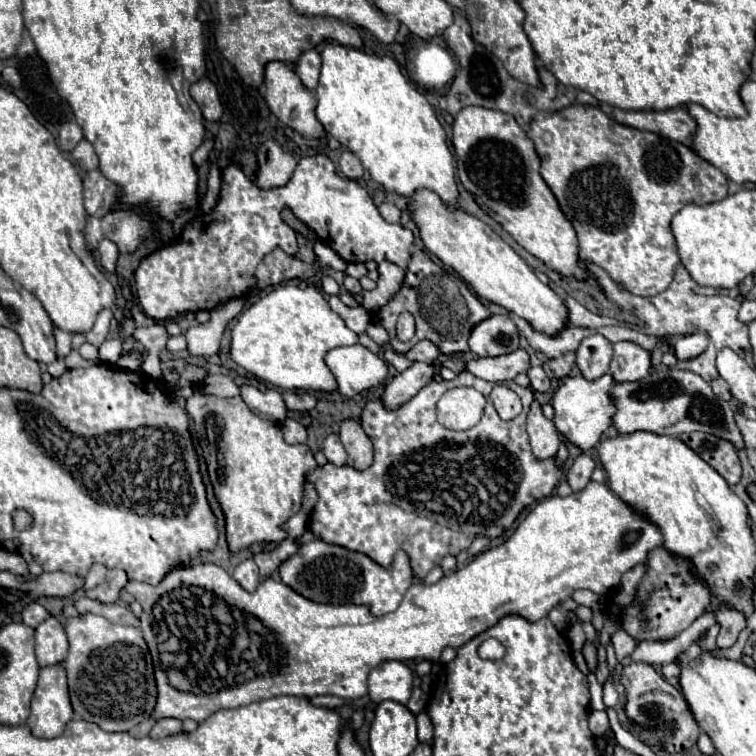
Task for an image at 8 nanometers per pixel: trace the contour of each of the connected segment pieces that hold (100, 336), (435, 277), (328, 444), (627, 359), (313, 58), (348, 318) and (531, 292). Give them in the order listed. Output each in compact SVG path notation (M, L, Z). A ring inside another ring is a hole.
M103 310L93 326L93 330L87 334L87 342L93 346L101 346L101 342L105 342L109 328L111 328L111 318L113 318L113 310Z
M415 250L411 254L411 262L405 272L401 290L373 314L373 322L383 324L383 328L389 332L391 348L397 354L407 354L407 350L411 350L419 340L431 340L443 354L451 356L469 350L467 340L471 330L489 316L491 316L489 308L467 288L467 284L459 276L437 266L423 250ZM403 312L411 312L415 316L417 332L411 342L399 342L395 336L395 324L399 314Z
M331 434L331 436L325 438L325 442L323 442L323 454L335 466L345 466L347 464L347 452L341 446L341 440L339 440L337 434Z
M633 342L615 344L611 360L611 376L615 382L643 380L651 370L651 354Z
M311 48L307 52L303 52L295 64L295 72L297 76L301 78L301 82L311 90L315 92L317 84L319 84L319 72L321 72L321 54Z
M329 296L327 302L329 302L331 310L337 312L337 314L343 318L343 322L345 322L353 332L363 334L363 332L367 330L367 326L369 326L369 312L367 312L363 306L359 306L359 308L349 308L349 306L345 306L345 304L339 300L339 296Z
M417 190L417 194L411 198L409 210L413 212L413 220L421 232L425 248L431 250L447 268L453 268L477 292L479 298L521 316L541 334L557 336L567 328L569 320L563 298L543 284L531 266L485 222L463 210L447 210L441 198L429 190Z

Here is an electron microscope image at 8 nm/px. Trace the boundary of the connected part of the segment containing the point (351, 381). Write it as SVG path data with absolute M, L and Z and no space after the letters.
M361 344L331 350L325 356L325 364L335 374L343 396L355 396L363 390L379 386L387 376L385 360Z

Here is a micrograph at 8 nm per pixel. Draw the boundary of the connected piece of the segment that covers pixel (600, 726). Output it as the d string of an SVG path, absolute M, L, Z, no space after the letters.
M592 711L588 718L589 728L595 738L602 738L610 729L609 718L605 711Z

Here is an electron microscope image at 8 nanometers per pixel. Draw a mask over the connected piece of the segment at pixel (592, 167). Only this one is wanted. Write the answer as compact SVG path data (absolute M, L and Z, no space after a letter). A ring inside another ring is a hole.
M573 104L561 112L551 114L549 118L541 120L541 122L531 122L529 128L529 138L535 142L537 154L541 158L541 176L547 182L547 186L553 190L555 198L559 200L561 208L565 210L567 218L573 222L575 230L577 230L577 238L579 238L579 258L583 262L593 262L603 266L605 270L609 270L611 278L621 282L627 290L633 290L633 294L645 294L645 296L653 296L659 294L661 290L665 290L671 280L673 280L673 272L675 266L679 264L679 254L677 254L677 246L675 246L675 238L671 234L671 218L687 204L711 204L711 202L719 202L727 196L727 178L723 176L721 170L717 170L713 164L709 164L707 160L703 160L699 154L695 154L691 148L683 146L681 142L673 142L669 138L663 138L659 134L653 132L643 132L625 124L619 124L613 116L605 114L601 108L595 106L583 106L583 104Z

